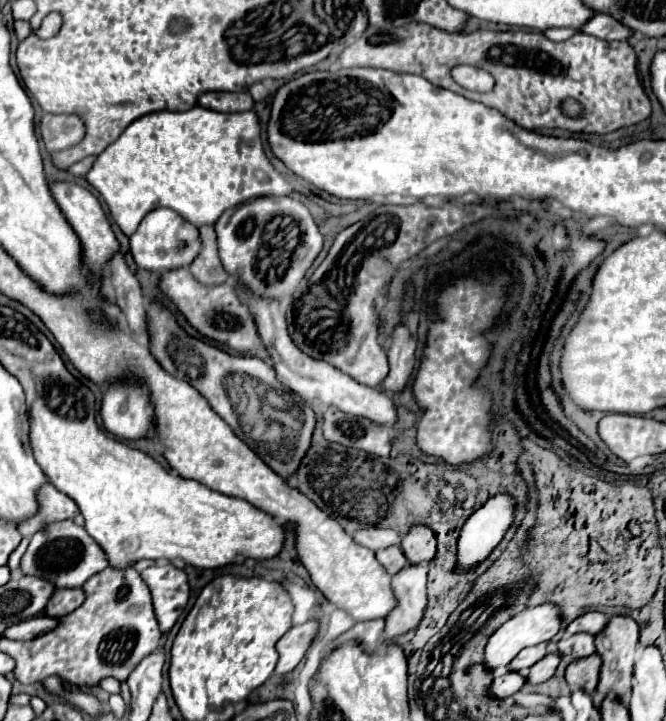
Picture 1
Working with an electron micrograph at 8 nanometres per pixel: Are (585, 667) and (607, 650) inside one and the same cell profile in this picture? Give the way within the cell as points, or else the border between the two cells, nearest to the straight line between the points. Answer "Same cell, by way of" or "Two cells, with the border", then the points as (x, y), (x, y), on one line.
Two cells, with the border (593, 695), (598, 685), (600, 668), (602, 667), (602, 659), (598, 656), (598, 653), (595, 653)

